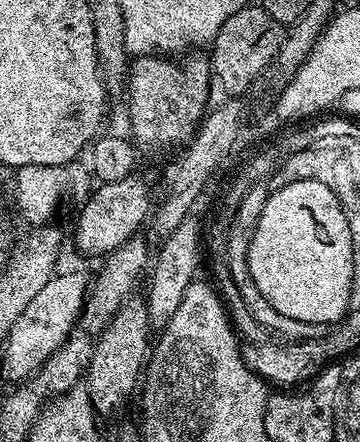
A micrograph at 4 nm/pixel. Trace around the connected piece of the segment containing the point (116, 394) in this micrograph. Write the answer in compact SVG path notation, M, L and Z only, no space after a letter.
M139 296L129 297L109 320L94 343L92 358L85 372L85 386L94 412L100 417L119 409L132 392L140 374L142 377L151 348L151 325L146 301Z

